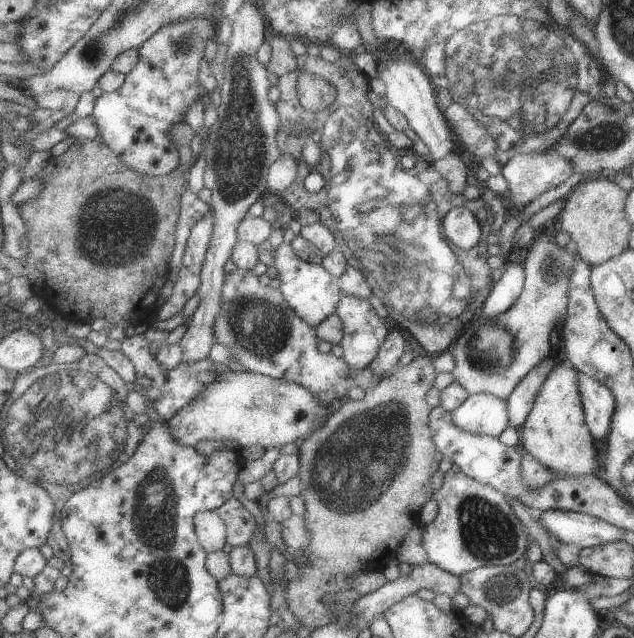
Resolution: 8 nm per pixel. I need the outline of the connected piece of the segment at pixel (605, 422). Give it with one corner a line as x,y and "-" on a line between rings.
578,372
579,393
585,412
585,421
595,440
604,439
611,431
616,399
613,392
590,375

